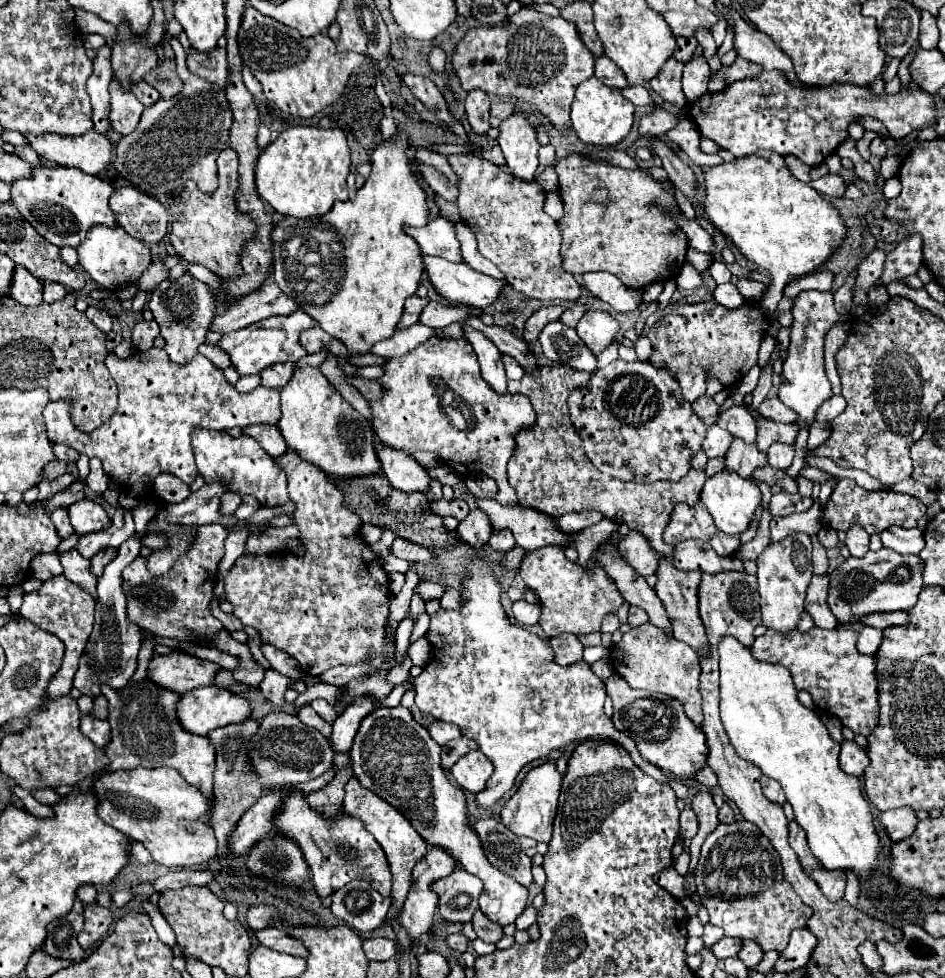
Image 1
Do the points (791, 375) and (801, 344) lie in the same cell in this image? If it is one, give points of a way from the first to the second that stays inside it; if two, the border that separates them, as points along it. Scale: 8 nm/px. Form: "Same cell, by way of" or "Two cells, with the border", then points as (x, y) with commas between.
Same cell, by way of (794, 359)

